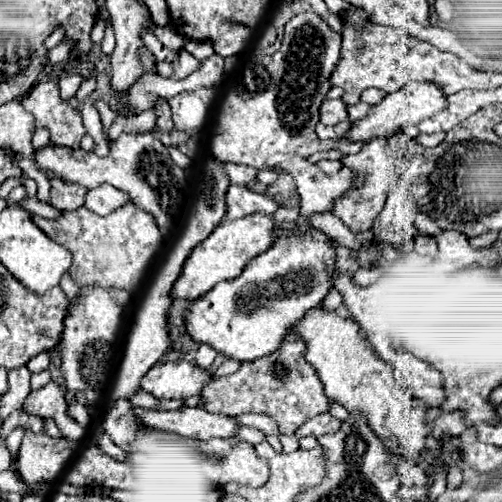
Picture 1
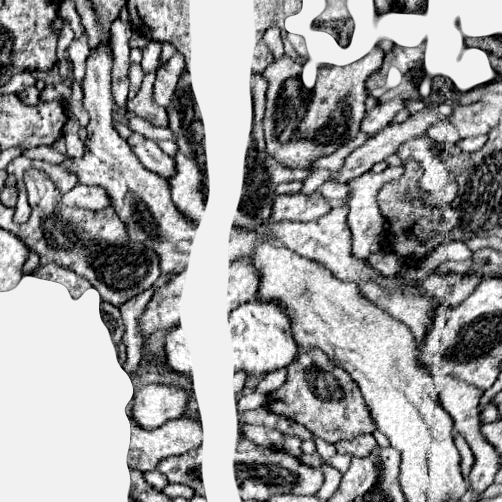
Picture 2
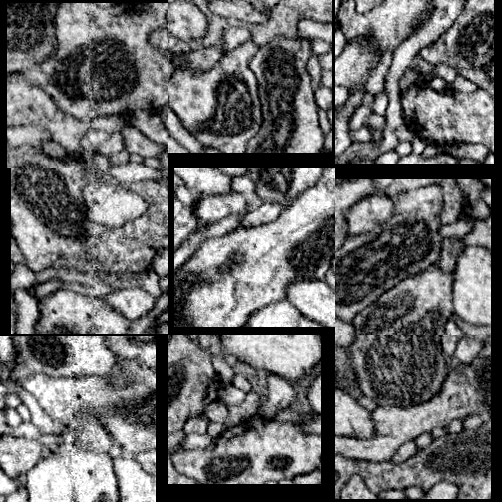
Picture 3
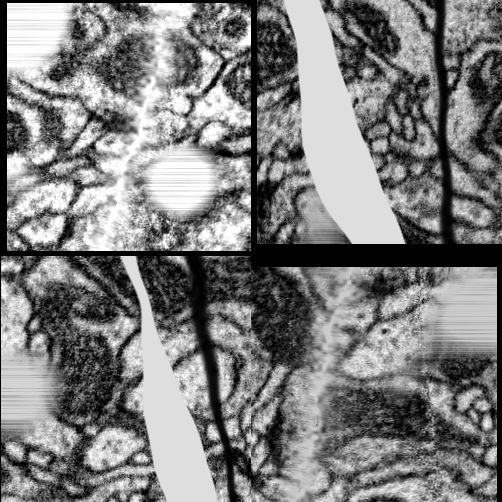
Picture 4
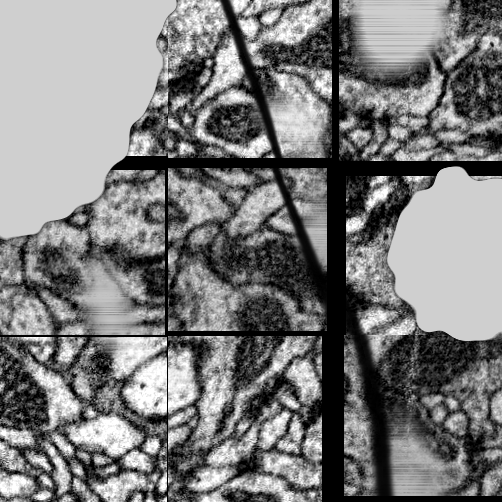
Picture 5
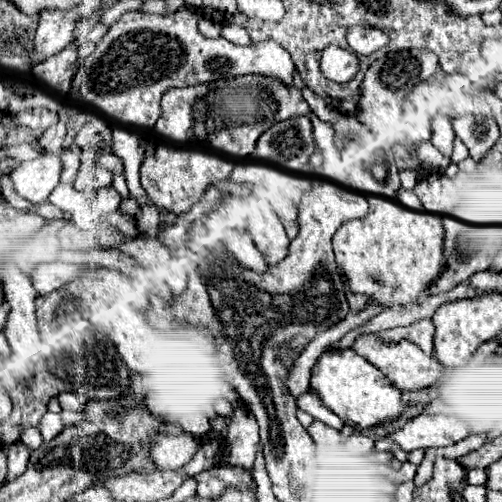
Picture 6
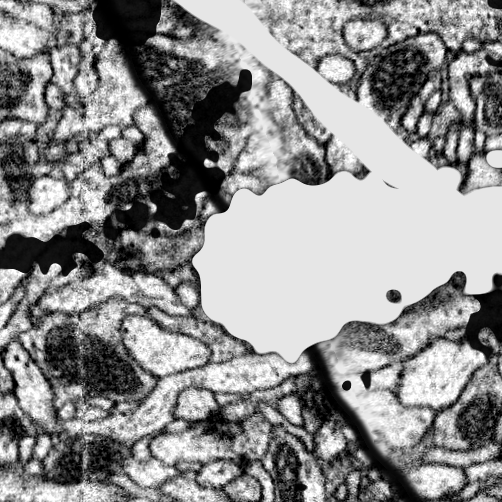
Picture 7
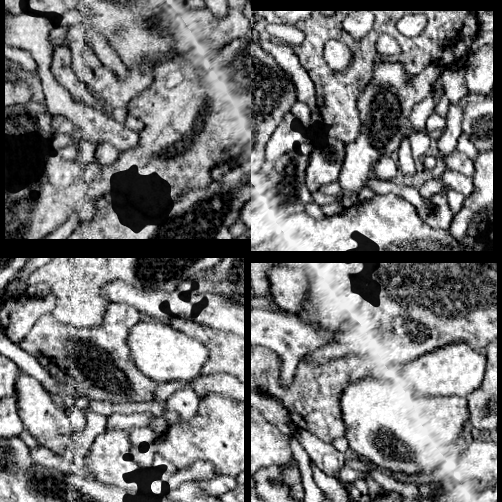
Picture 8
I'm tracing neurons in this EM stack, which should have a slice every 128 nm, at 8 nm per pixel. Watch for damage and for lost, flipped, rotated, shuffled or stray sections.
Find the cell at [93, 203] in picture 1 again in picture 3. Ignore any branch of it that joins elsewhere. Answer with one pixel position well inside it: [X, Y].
[375, 209]

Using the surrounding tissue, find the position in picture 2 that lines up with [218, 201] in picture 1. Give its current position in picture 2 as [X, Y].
[258, 212]

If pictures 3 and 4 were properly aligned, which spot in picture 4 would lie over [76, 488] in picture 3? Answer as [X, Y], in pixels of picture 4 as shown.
[430, 487]

